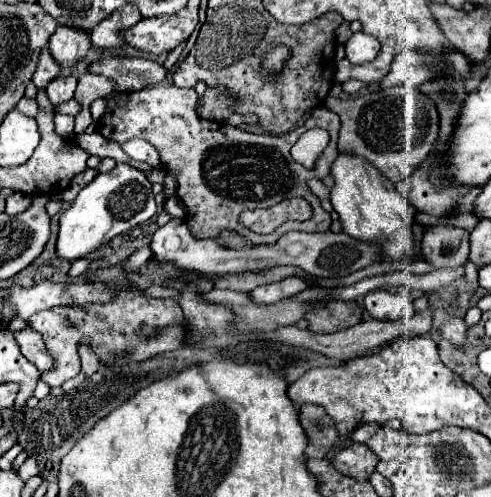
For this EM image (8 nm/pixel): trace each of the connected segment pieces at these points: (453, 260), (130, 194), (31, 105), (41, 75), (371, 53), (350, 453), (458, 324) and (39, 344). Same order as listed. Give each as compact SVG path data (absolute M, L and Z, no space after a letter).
M430 227L424 233L420 257L432 263L436 269L456 269L468 261L468 239L466 229L454 227Z
M116 165L110 173L100 173L90 185L86 185L78 197L70 203L58 219L58 239L56 255L64 261L76 261L96 251L100 245L108 243L120 233L130 231L132 227L148 221L156 213L152 183L146 175L130 165Z
M22 97L22 99L18 101L16 109L18 109L20 113L26 113L26 117L36 117L36 113L38 113L36 101L34 101L34 99L26 99L26 97Z
M44 49L44 53L40 55L40 61L38 61L38 69L32 77L32 83L36 85L36 89L46 89L46 85L56 79L60 75L60 67L54 63L54 59L50 57L48 49Z
M354 33L348 41L346 41L346 59L352 65L364 65L376 59L380 51L380 41L374 35L368 33Z
M352 443L344 447L334 459L332 465L342 473L356 481L368 481L370 475L376 471L378 457L362 443Z
M452 317L448 323L442 325L442 335L448 341L462 343L466 339L466 329L468 329L468 325L464 323L462 317Z
M26 329L26 331L20 331L20 333L14 333L14 337L18 341L18 347L20 347L22 355L30 363L34 363L40 373L46 373L48 369L52 369L54 361L46 351L44 341L40 339L40 333L36 333L34 329Z

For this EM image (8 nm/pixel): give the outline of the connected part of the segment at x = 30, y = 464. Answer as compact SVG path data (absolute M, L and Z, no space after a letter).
M28 457L28 459L26 459L22 465L20 465L18 473L20 473L20 477L22 477L24 481L28 481L32 475L38 475L38 473L40 473L40 469L38 469L36 459L34 459L34 457Z

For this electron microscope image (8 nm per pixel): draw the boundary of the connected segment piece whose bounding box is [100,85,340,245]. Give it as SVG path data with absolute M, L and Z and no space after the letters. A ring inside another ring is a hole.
M156 85L120 95L110 93L106 101L108 101L106 111L100 117L100 127L104 127L104 130L100 130L100 133L108 141L116 141L120 145L124 141L130 141L132 137L146 139L150 145L158 149L162 167L174 173L178 179L176 193L186 205L186 225L194 237L218 239L222 231L234 231L240 233L240 237L244 237L246 243L262 245L262 243L274 243L286 231L318 233L330 229L330 213L322 209L318 197L314 197L306 185L306 181L312 177L316 179L328 177L330 165L338 155L336 141L338 141L340 117L330 109L316 107L310 113L310 117L290 133L258 135L258 133L242 131L238 127L230 127L226 123L218 125L214 121L200 119L194 111L194 103L196 103L194 89L182 89L176 85ZM314 127L326 129L330 133L330 143L316 159L314 167L306 169L304 165L292 159L290 147L304 131ZM288 197L304 197L312 205L312 217L306 221L288 221L288 225L280 229L280 235L256 235L240 227L238 215L242 211L272 207Z

